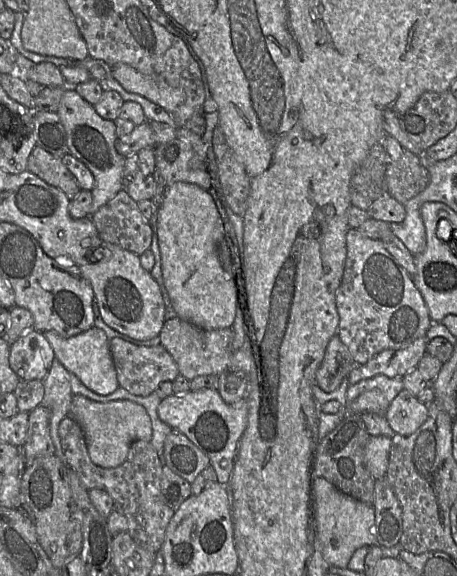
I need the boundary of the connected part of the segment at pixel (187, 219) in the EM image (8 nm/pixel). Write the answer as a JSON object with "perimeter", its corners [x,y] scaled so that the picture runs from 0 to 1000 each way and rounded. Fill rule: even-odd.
{"perimeter":[[[385,316],[359,330],[344,366],[346,413],[359,498],[387,550],[444,573],[503,569],[521,533],[521,502],[514,483],[495,474],[477,446],[477,424],[492,413],[488,382],[455,332],[407,316]]]}

